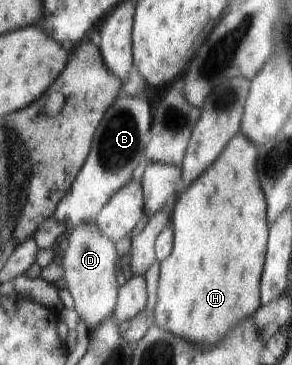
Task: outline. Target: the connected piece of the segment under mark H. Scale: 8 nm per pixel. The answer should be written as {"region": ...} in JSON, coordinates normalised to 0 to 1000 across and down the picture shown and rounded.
{"region":[[[836,362],[812,367],[812,378],[798,381],[788,400],[774,405],[771,425],[760,438],[747,438],[747,449],[733,449],[733,460],[719,460],[719,471],[705,471],[705,482],[692,482],[692,493],[678,493],[678,504],[658,504],[658,515],[616,542],[610,564],[599,570],[599,584],[589,597],[589,616],[603,625],[603,685],[551,721],[551,745],[541,784],[541,822],[534,836],[534,877],[541,893],[562,893],[644,932],[685,937],[685,942],[740,942],[767,932],[774,915],[795,921],[795,910],[808,910],[801,899],[842,877],[849,866],[880,860],[901,836],[897,822],[897,759],[908,753],[914,699],[921,690],[921,647],[928,633],[918,542],[911,526],[897,515],[890,482],[884,482],[884,397],[856,384]]]}

